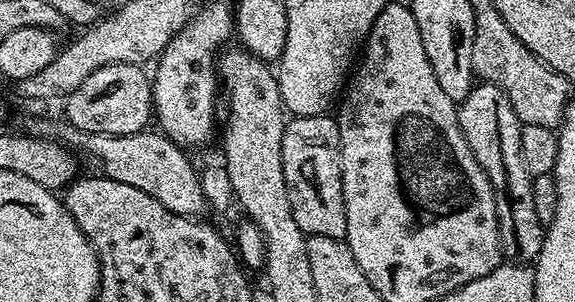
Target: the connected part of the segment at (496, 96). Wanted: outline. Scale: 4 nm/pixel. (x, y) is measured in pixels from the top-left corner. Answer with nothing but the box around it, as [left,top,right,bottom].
[458,82,520,257]

